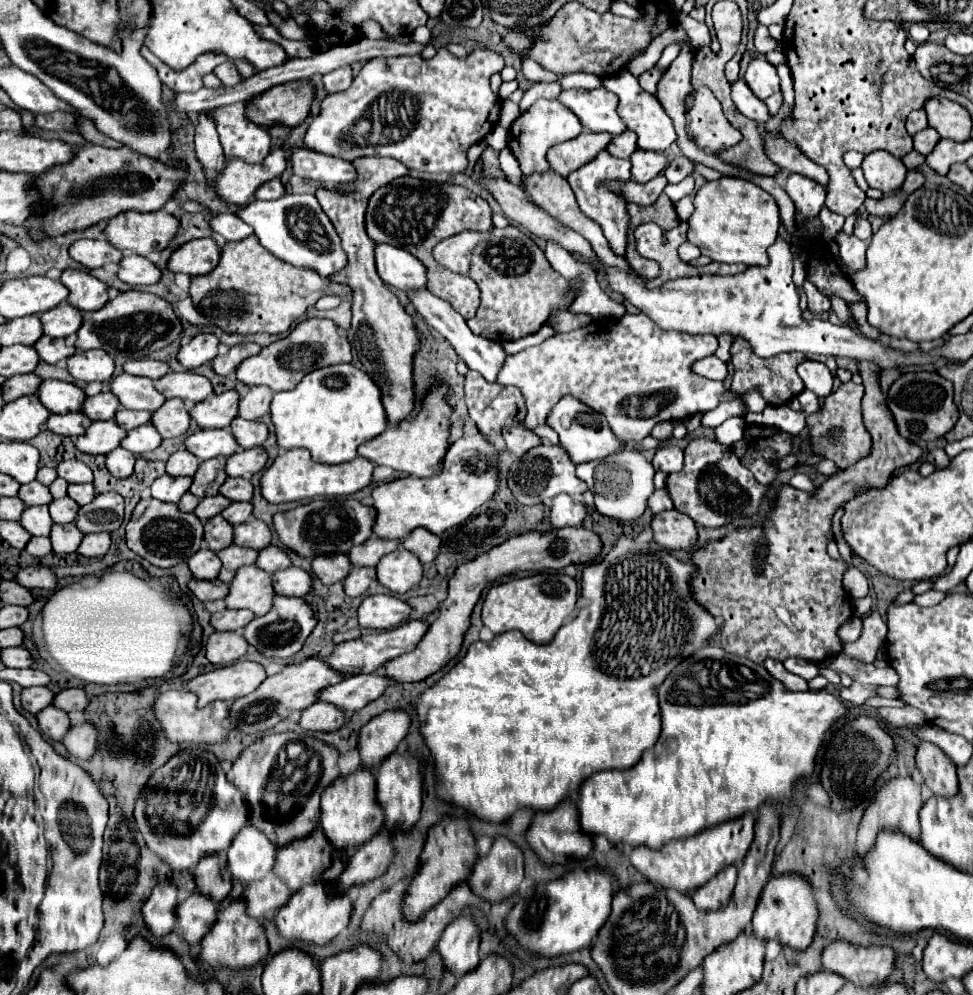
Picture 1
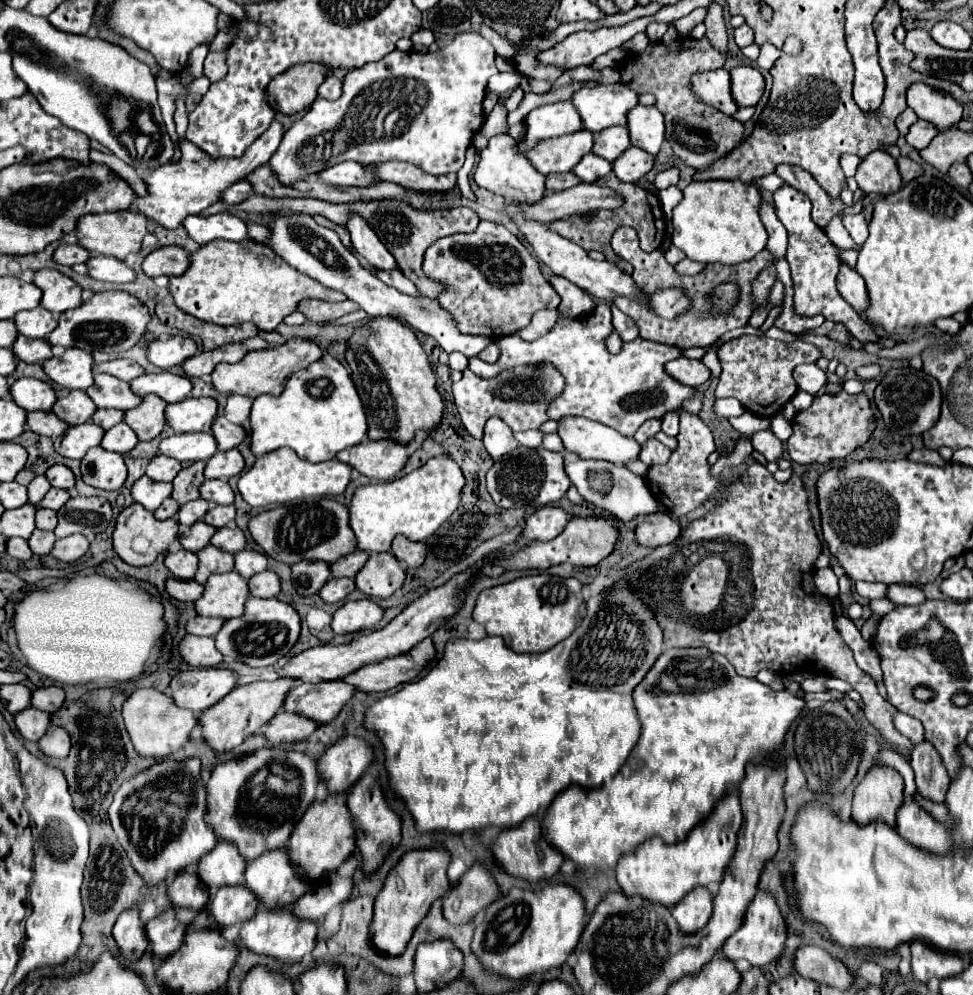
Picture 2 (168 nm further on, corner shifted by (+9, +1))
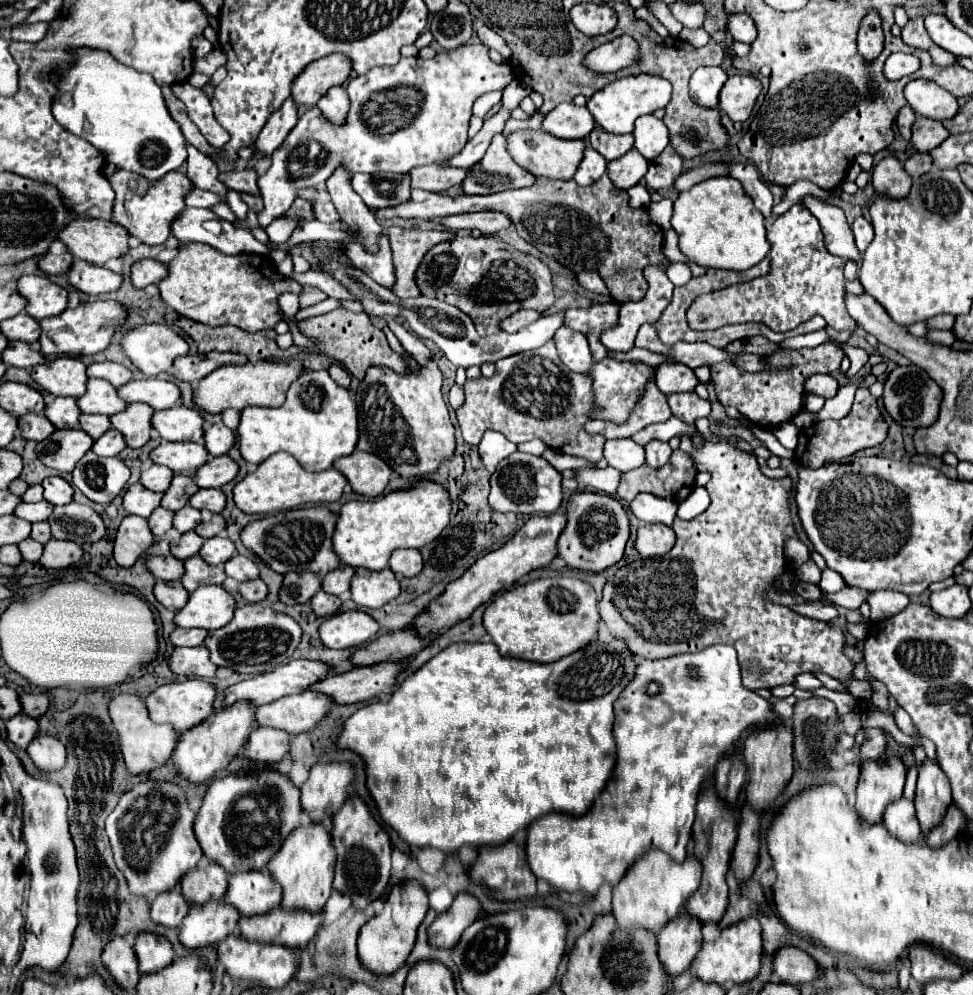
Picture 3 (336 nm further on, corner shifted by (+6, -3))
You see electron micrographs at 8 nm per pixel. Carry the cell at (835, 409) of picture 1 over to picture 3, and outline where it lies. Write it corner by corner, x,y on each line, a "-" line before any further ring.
858,387
856,391
856,399
854,405
850,409
850,413
844,419
838,421
820,421
816,425
812,425
810,429
800,433
800,443
796,447
796,461
802,463
804,467
822,467
822,463
830,463
830,461
838,461
844,459
860,449
868,449
868,447
876,447
880,443
884,443
888,433
888,423
884,421
876,397
870,395
868,387

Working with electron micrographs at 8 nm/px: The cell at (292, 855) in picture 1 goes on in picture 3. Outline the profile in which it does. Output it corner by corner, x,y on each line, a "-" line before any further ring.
248,871
228,877
224,901
240,915
262,915
280,905
282,889
266,871

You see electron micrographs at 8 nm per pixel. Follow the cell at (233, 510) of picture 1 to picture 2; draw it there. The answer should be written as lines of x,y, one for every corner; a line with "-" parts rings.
213,505
205,515
205,523
217,529
231,525
233,521
235,521
235,505

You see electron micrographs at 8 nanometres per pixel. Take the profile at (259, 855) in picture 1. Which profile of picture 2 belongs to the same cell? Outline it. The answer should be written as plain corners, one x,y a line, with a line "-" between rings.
221,839
215,849
199,861
197,875
211,891
215,891
223,885
241,885
245,867
247,861
235,851
235,843
223,843

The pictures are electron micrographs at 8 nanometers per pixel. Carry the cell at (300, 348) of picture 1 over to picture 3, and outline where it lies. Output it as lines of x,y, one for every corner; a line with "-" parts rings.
260,361
256,365
246,363
242,367
238,365
226,365
218,367
218,371
212,371
206,375
206,379
200,379
198,387
194,387
192,401
196,407
200,407
206,413
222,413
224,409
244,409
244,407
278,407
286,399
286,391
292,381
298,379
302,373
300,361

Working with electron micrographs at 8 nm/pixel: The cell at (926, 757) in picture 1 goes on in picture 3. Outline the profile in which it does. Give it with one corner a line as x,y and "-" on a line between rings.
926,759
926,763
920,765
916,787
916,817
920,821
922,835
926,835
944,819
950,803
950,783
944,771
936,761

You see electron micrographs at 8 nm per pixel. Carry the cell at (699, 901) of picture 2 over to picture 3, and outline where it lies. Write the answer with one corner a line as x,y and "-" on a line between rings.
686,913
678,915
658,933
658,959
668,979
682,975
702,945
702,923

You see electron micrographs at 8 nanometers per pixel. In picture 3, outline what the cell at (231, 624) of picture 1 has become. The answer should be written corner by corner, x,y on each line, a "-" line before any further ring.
176,627
170,633
170,641
176,647
198,647
204,643
206,635
208,633
204,629
180,629
180,627

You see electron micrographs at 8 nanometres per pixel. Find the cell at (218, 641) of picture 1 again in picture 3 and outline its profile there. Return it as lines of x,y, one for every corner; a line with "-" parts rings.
178,647
168,657
168,667
176,675
184,677
214,677
216,665
208,657
208,649
200,647

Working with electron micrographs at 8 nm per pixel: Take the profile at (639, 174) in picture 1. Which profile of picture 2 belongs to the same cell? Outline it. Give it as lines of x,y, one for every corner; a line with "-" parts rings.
627,147
621,153
621,157
613,161
613,173
625,183
635,183
653,169
653,163
655,163
653,155
647,155
637,147

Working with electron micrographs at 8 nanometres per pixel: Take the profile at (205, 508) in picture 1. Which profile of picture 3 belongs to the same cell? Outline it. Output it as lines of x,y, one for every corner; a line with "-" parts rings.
186,505
182,507
180,511
174,513
174,527
180,531
180,533
186,533
186,531
192,531
196,525
200,523
200,511

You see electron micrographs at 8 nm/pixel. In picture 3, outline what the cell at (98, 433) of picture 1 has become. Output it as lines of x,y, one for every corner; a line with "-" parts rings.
56,429
50,437
36,445
38,459
52,469
72,471
76,463
92,447
94,439
82,429

